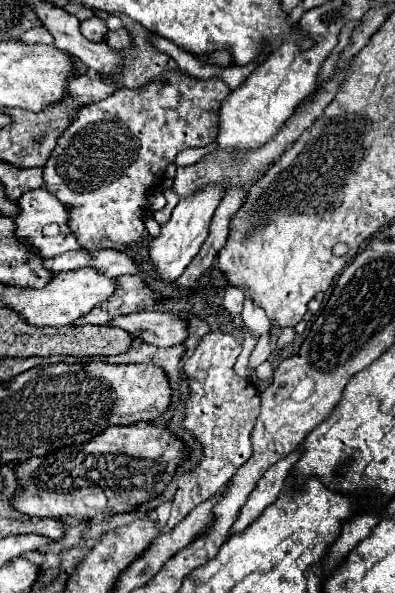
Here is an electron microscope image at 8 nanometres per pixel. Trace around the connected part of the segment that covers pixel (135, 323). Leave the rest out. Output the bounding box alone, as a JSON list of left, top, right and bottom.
[110,311,188,347]

